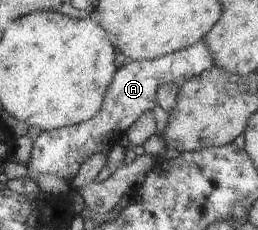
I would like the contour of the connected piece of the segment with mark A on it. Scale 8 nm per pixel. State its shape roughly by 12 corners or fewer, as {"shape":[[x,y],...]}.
{"shape":[[201,42],[125,62],[92,118],[42,131],[26,166],[68,184],[157,105],[213,67]]}

